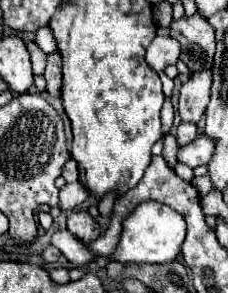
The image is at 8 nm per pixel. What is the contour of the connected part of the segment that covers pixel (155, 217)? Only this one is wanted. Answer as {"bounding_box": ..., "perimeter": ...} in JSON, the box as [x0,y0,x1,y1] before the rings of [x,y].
{"bounding_box":[110,202,186,264],"perimeter":[[[144,202],[124,220],[120,244],[112,252],[110,258],[118,260],[122,264],[126,264],[126,262],[134,262],[134,264],[172,262],[180,254],[180,248],[182,248],[182,242],[184,242],[184,232],[186,232],[184,218],[176,210],[172,210],[164,204]]]}

